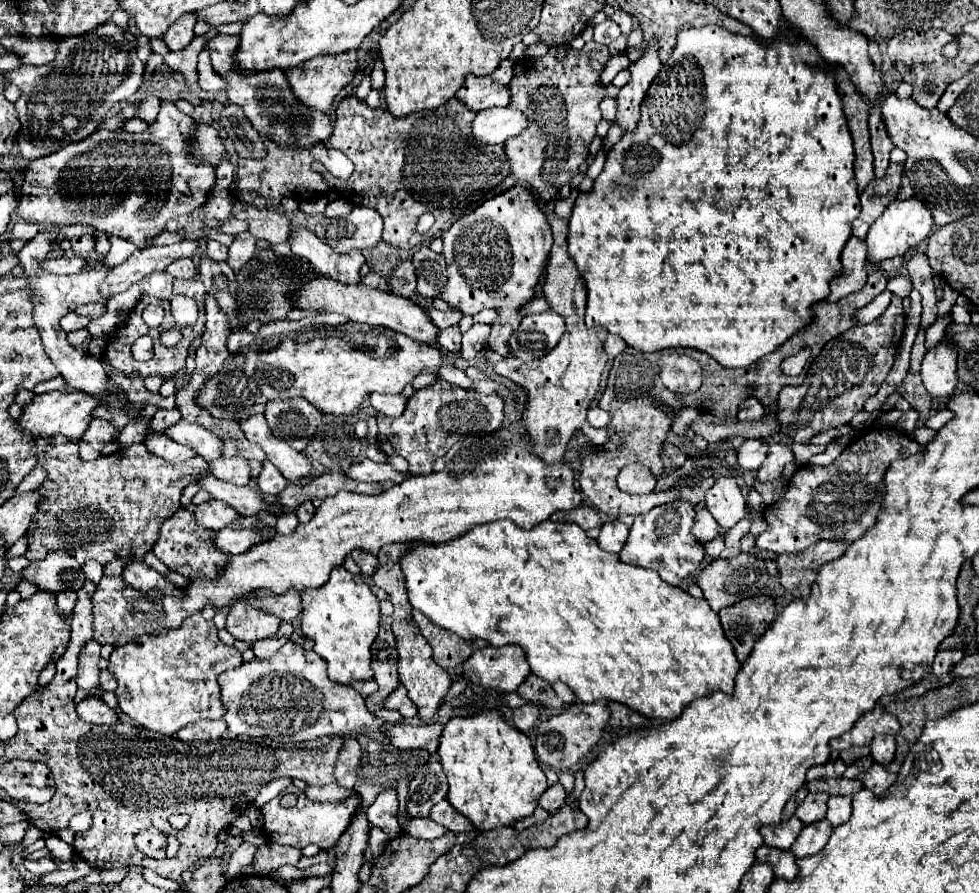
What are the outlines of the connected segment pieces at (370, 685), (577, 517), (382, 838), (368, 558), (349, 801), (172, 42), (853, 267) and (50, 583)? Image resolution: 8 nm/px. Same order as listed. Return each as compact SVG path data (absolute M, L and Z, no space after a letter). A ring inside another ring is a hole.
M374 679L372 681L356 681L356 683L352 683L352 687L356 691L360 691L360 695L364 695L364 697L370 697L370 695L374 695L378 691L378 685L376 685Z
M580 507L580 509L572 509L566 513L566 521L568 523L576 523L578 527L582 527L584 531L592 529L592 527L598 527L602 525L602 519L600 519L600 513L592 507Z
M373 827L369 833L369 847L373 854L373 859L367 861L369 865L372 865L372 861L375 860L384 850L384 847L388 841L386 834L378 827Z
M354 551L354 553L352 553L352 559L356 561L356 565L360 567L360 571L362 571L364 575L368 575L368 577L374 575L374 571L376 571L376 567L378 567L378 559L376 559L374 555L370 555L370 553L366 553L366 551Z
M296 789L298 793L298 803L290 809L284 809L278 801L280 797L274 797L272 801L268 801L260 813L264 817L264 833L268 837L268 841L272 843L280 843L280 845L292 845L292 847L306 847L308 843L316 843L322 851L328 851L336 845L336 841L340 839L340 835L348 829L352 815L360 809L362 799L354 793L350 797L346 797L344 801L334 801L334 803L318 803L318 801L310 801L304 791Z
M184 13L166 33L164 33L164 43L168 45L170 51L182 51L190 45L190 41L194 39L194 23L196 17L194 13Z
M850 237L848 243L846 243L846 247L844 247L844 251L842 251L842 275L838 275L830 283L832 293L830 293L828 301L838 301L838 299L846 297L850 293L860 291L864 287L866 279L868 279L868 271L866 271L866 243L862 239L858 239L858 237Z
M52 551L44 559L30 563L22 571L22 575L24 579L34 581L42 591L50 591L50 593L60 593L66 589L78 591L80 587L74 587L74 583L62 583L62 571L66 569L80 569L80 565L66 551Z

